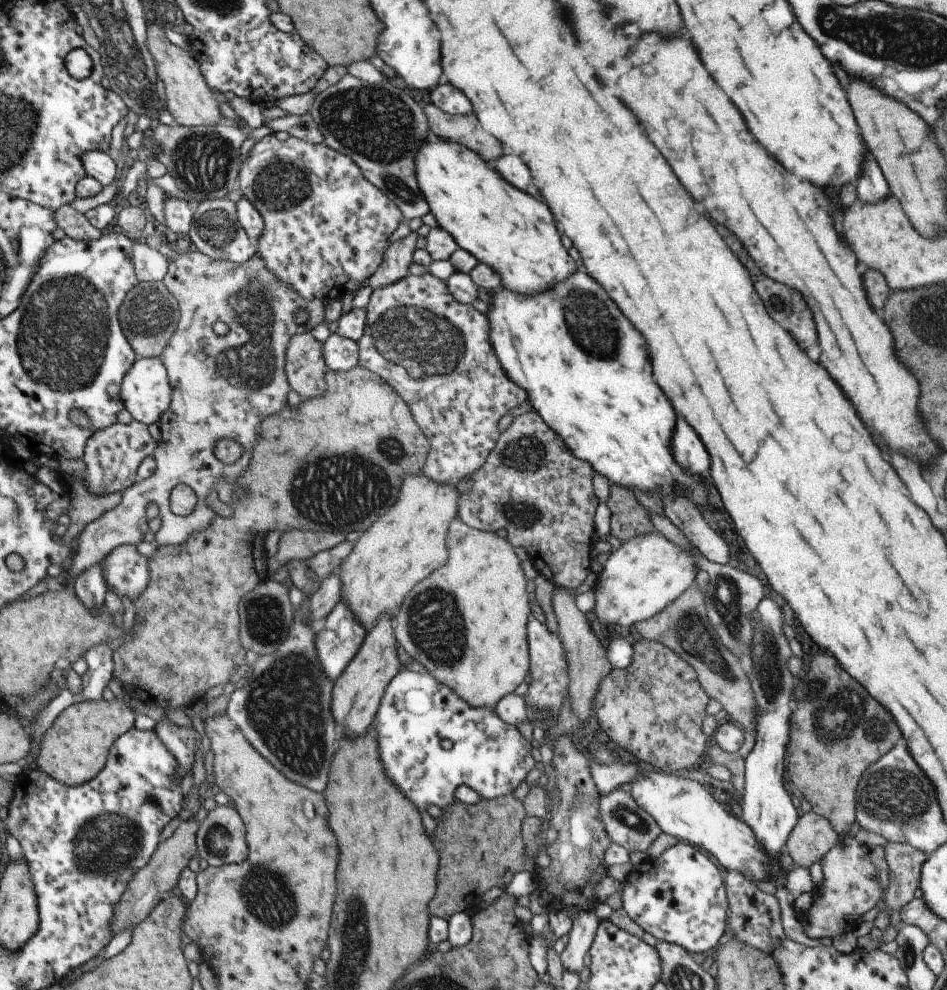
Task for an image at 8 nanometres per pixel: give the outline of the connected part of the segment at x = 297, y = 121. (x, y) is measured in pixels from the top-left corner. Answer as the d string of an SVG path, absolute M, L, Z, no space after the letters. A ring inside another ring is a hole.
M285 115L282 118L269 120L265 124L272 133L284 130L291 137L296 137L312 144L326 142L317 122L312 115Z

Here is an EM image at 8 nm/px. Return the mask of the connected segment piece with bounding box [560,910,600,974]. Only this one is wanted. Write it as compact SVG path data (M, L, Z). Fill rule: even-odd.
M580 910L575 913L568 943L560 954L564 969L578 974L581 972L584 958L593 943L599 922L594 910Z

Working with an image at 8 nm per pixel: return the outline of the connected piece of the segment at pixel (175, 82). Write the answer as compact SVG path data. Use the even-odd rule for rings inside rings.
M150 21L147 23L146 34L148 50L156 62L156 74L164 82L166 108L172 114L175 124L183 127L194 127L197 125L210 126L223 122L224 116L222 116L220 104L218 104L212 90L208 88L198 61L189 51L175 46L168 40L164 34L164 23L164 21Z

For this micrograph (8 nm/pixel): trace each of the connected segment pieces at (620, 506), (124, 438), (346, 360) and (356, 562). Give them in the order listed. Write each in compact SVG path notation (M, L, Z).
M610 482L607 505L612 514L609 538L616 544L655 529L647 516L647 510L628 487Z
M138 421L129 424L116 423L108 428L94 432L87 440L82 460L86 463L84 484L89 497L91 494L122 492L136 482L136 470L142 460L153 456L158 442L150 436L147 425Z
M332 333L323 342L323 357L328 370L347 371L359 364L357 342Z
M424 473L406 475L396 502L368 530L359 533L358 541L342 564L336 569L341 578L341 600L349 606L367 632L377 623L380 615L396 616L406 595L433 570L449 559L446 537L450 523L460 518L459 492L456 486L437 483Z

